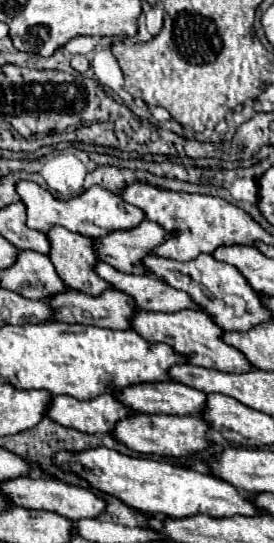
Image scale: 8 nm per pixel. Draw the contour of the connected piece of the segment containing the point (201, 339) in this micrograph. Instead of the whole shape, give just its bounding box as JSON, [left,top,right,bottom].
[130,309,252,373]

